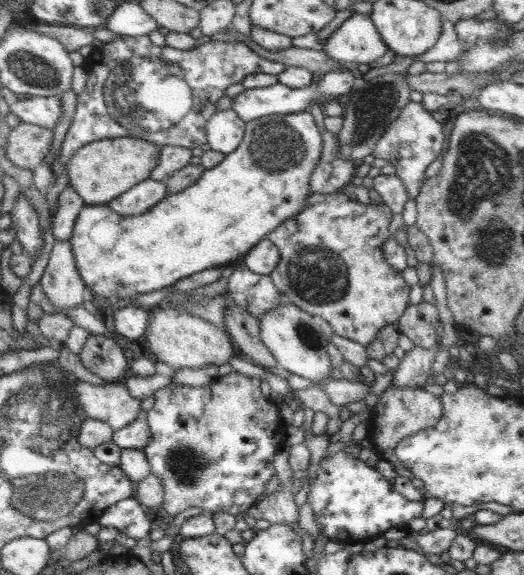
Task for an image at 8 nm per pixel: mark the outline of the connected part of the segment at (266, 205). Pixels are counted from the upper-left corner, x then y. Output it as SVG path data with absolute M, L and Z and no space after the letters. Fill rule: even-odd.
M302 111L298 113L290 114L272 114L266 115L261 118L253 119L246 122L245 133L243 135L240 145L232 151L232 153L225 154L224 159L214 167L206 168L202 175L190 186L182 188L182 191L174 194L167 194L167 196L159 201L157 205L152 206L146 212L140 215L133 216L121 216L110 209L108 205L100 206L88 206L85 205L78 214L72 237L70 237L70 247L72 247L72 253L74 253L74 261L76 261L76 267L78 267L78 275L80 275L84 286L91 292L93 296L93 302L97 304L104 299L108 299L115 302L116 299L130 299L134 302L133 298L138 298L144 293L152 293L154 291L174 286L180 279L184 279L186 276L192 275L196 272L209 270L216 266L232 265L239 263L240 259L250 251L260 240L266 238L266 234L270 231L278 228L278 225L282 224L284 220L292 218L292 216L298 214L308 198L310 198L310 176L318 160L320 160L320 152L322 152L322 137L320 131L316 128L316 122L314 122L314 115L309 111Z

